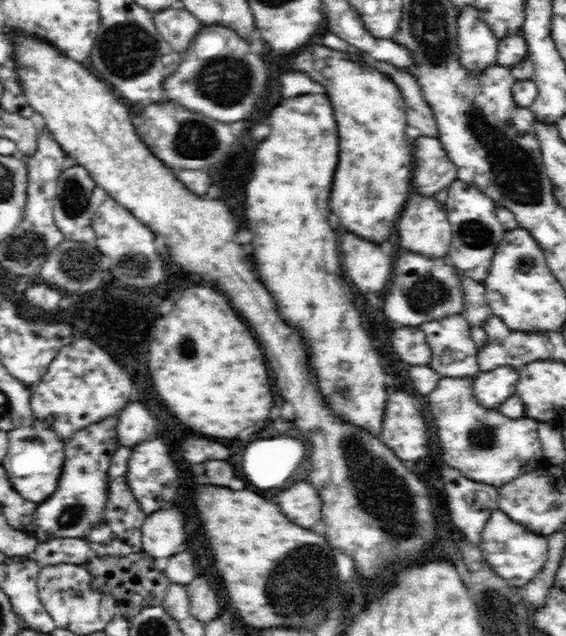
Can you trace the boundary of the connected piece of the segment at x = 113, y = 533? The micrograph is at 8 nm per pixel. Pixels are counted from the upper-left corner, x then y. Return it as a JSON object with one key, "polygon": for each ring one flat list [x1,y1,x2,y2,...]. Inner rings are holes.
{"polygon":[[120,446,113,454,109,468,107,469,107,498,104,517,101,523,93,526,89,532,80,536,81,540,89,543,90,550,94,556,116,556,123,558,129,554,140,554,142,552,142,526,146,519,146,514,142,510,137,499,131,493,129,483,127,483,127,463,133,447]]}

